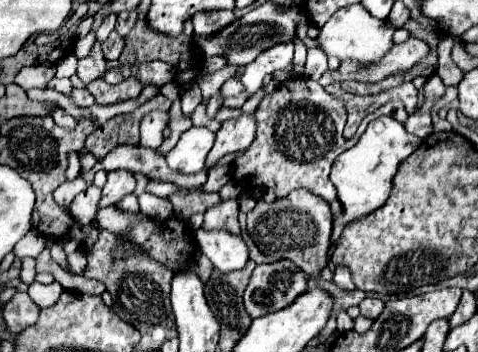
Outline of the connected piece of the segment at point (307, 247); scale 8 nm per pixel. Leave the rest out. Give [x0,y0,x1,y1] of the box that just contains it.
[247,188,333,278]

